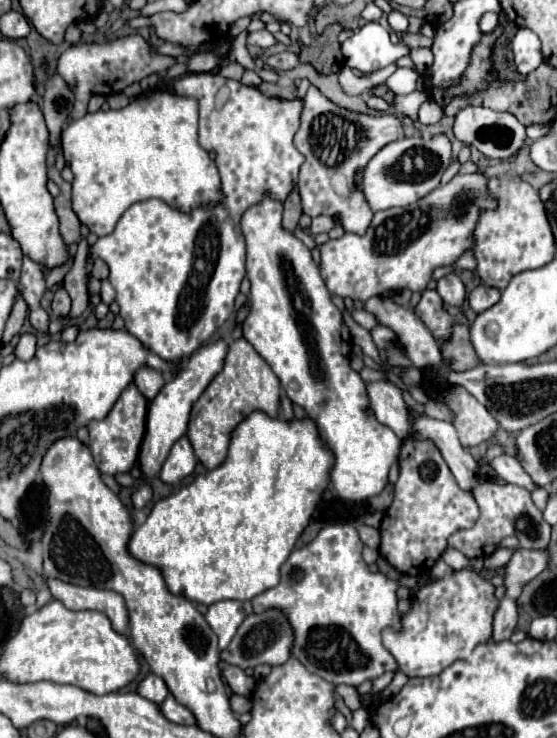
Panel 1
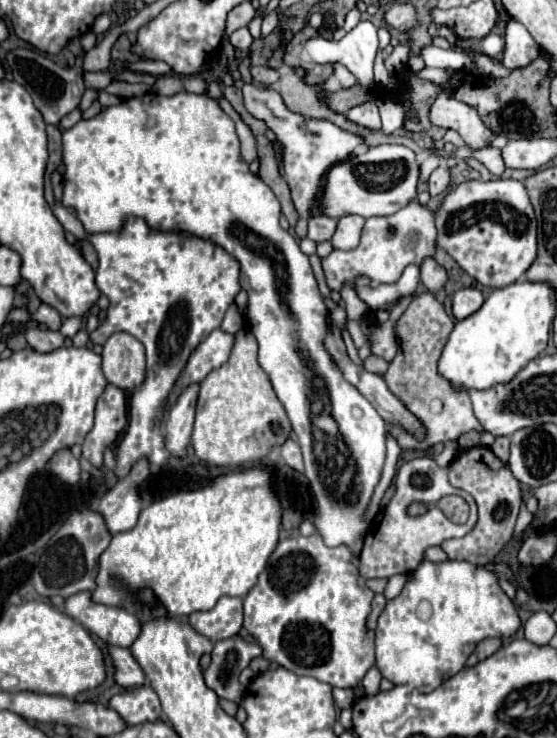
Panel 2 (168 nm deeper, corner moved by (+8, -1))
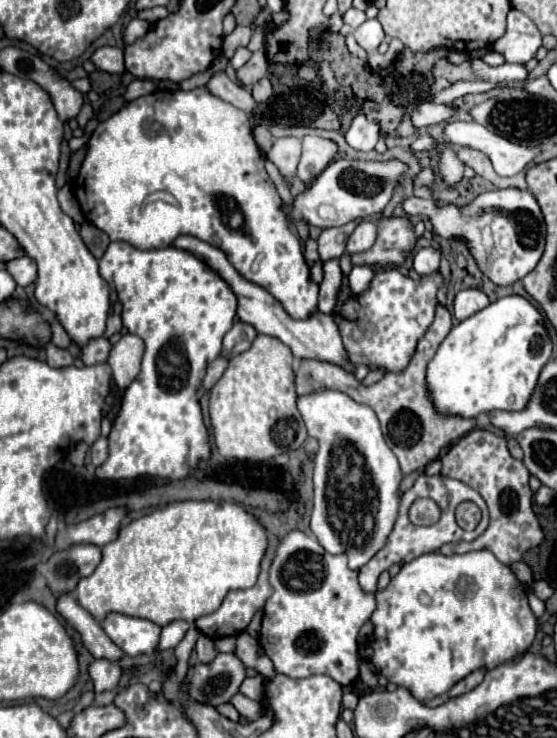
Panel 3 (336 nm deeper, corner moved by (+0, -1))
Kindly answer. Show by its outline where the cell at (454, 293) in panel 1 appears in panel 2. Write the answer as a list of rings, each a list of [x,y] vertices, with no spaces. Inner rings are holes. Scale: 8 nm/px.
[[[425,257],[423,263],[419,265],[419,273],[421,273],[421,283],[435,293],[437,289],[441,289],[447,281],[447,273],[441,265],[437,265],[437,261],[433,257]]]

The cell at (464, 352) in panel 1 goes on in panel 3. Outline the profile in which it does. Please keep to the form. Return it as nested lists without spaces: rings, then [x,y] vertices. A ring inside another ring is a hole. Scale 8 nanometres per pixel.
[[[437,303],[435,319],[429,325],[427,333],[419,339],[417,349],[415,349],[409,365],[403,371],[387,373],[375,385],[363,385],[359,379],[355,379],[355,375],[339,369],[337,365],[331,365],[325,361],[303,359],[297,373],[295,373],[297,393],[305,395],[305,393],[311,393],[319,387],[331,387],[331,389],[339,389],[339,391],[347,393],[349,397],[353,397],[359,403],[373,407],[373,411],[377,413],[377,417],[381,421],[385,441],[393,449],[393,453],[397,455],[397,459],[401,463],[401,471],[407,475],[411,471],[425,469],[427,463],[431,463],[433,459],[439,457],[443,447],[461,439],[463,435],[467,435],[469,431],[473,431],[477,427],[477,419],[465,419],[461,415],[441,415],[435,409],[435,403],[433,403],[431,393],[427,389],[427,365],[433,359],[441,341],[449,335],[451,327],[453,327],[451,313],[443,305]]]

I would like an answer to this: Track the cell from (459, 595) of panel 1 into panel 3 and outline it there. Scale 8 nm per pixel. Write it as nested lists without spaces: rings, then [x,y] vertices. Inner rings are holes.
[[[483,549],[483,551],[471,551],[471,553],[465,553],[465,555],[451,555],[451,557],[441,555],[441,553],[421,555],[421,557],[413,559],[411,563],[405,563],[405,565],[401,567],[401,571],[389,581],[387,589],[385,589],[383,593],[377,593],[375,597],[377,597],[377,609],[375,609],[375,613],[371,615],[371,621],[373,621],[373,625],[375,625],[373,641],[371,641],[371,645],[373,645],[373,657],[371,657],[371,661],[373,661],[375,669],[377,669],[377,673],[385,675],[385,677],[389,679],[389,683],[395,683],[395,685],[399,685],[399,687],[409,687],[409,691],[411,691],[419,701],[431,701],[431,699],[437,697],[437,695],[449,693],[449,689],[451,689],[457,681],[461,681],[461,679],[467,677],[471,671],[475,671],[475,669],[479,669],[479,667],[483,667],[483,665],[489,667],[489,669],[493,669],[495,665],[501,665],[503,661],[511,661],[513,657],[525,653],[525,651],[531,647],[531,643],[533,643],[533,639],[535,639],[535,633],[537,633],[537,619],[535,619],[535,615],[531,613],[531,609],[529,609],[529,605],[527,605],[527,597],[525,597],[523,585],[517,581],[517,577],[511,573],[511,569],[509,569],[507,565],[499,563],[499,561],[495,559],[495,555],[493,555],[491,551],[487,551],[487,549]]]

